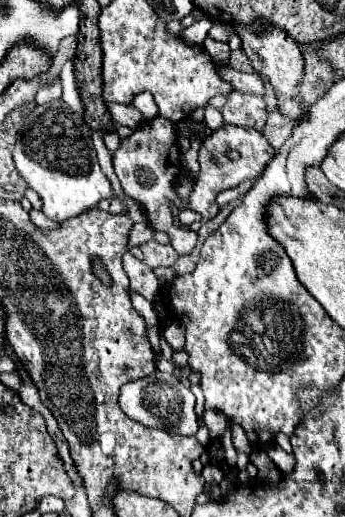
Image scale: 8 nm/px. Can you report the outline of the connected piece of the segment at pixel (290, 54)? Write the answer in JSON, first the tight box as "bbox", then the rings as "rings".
{"bbox":[237,23,307,121],"rings":[[[253,23],[253,27],[237,27],[237,33],[243,41],[243,51],[247,53],[253,69],[263,75],[275,89],[275,97],[277,97],[277,109],[281,115],[289,117],[291,121],[303,121],[307,117],[307,107],[303,109],[303,99],[299,95],[299,83],[303,81],[303,67],[305,67],[305,61],[303,61],[303,53],[299,49],[299,45],[281,29],[275,29],[275,27],[267,27],[265,29],[265,23]]]}

